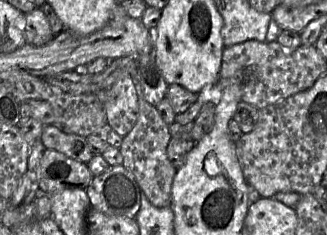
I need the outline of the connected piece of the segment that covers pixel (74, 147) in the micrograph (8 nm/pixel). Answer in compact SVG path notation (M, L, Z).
M54 125L44 126L39 139L45 149L58 151L85 164L95 156L85 137L65 133Z

